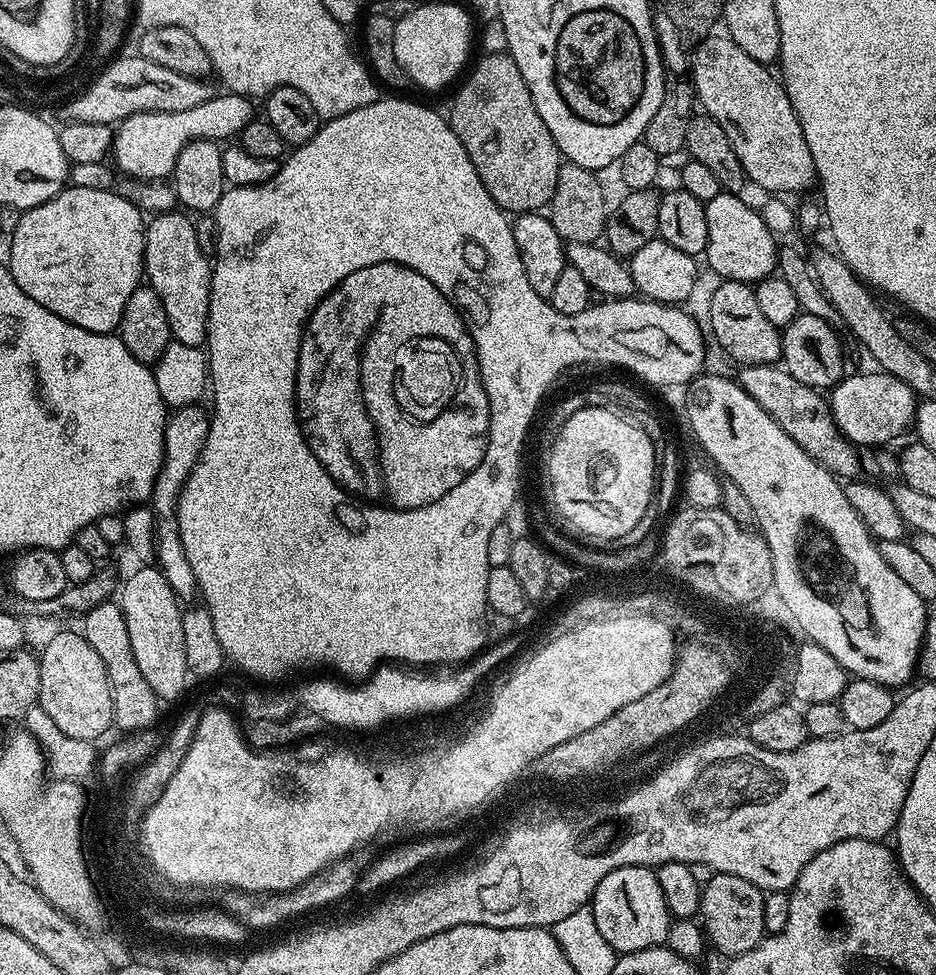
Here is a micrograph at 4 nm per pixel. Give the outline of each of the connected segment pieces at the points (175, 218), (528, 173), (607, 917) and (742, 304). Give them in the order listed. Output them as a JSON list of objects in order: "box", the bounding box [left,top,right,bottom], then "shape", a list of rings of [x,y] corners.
[{"box":[144,210,213,348],"shape":[[[173,210],[153,215],[147,221],[144,230],[144,276],[158,298],[162,298],[162,306],[166,306],[173,341],[199,348],[208,339],[213,265],[210,258],[202,254],[202,246],[198,246],[195,223],[187,218],[183,211]]]},{"box":[452,52,562,214],"shape":[[[489,52],[481,57],[476,65],[471,65],[472,73],[470,68],[463,77],[464,85],[452,100],[452,129],[458,134],[462,146],[466,146],[466,154],[470,154],[474,170],[478,170],[478,178],[482,178],[482,186],[486,186],[490,198],[494,198],[499,208],[508,214],[540,212],[551,205],[558,186],[562,157],[554,142],[554,134],[546,130],[538,106],[534,106],[534,98],[530,98],[530,86],[526,86],[526,78],[522,78],[522,70],[518,70],[518,62],[514,62],[507,52]]]},{"box":[590,866,670,954],"shape":[[[622,866],[606,874],[606,878],[598,882],[598,890],[594,890],[590,907],[602,938],[610,942],[617,954],[658,948],[667,941],[670,913],[666,898],[662,898],[662,886],[658,886],[651,867]]]},{"box":[708,279,782,365],"shape":[[[721,279],[719,283],[708,300],[708,320],[712,323],[711,339],[713,336],[717,346],[730,359],[737,360],[737,365],[775,365],[782,354],[781,329],[763,316],[762,309],[758,307],[755,287],[743,284],[741,280]]]}]

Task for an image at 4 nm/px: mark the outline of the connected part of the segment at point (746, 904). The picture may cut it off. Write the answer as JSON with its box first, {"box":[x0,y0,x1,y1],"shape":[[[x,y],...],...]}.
{"box":[698,872,766,958],"shape":[[[712,872],[709,877],[709,880],[705,879],[703,881],[700,889],[700,910],[698,913],[699,919],[702,921],[707,943],[711,947],[713,944],[721,952],[719,955],[724,958],[741,956],[746,954],[746,950],[754,950],[754,946],[758,946],[758,942],[763,940],[766,935],[764,919],[762,918],[765,893],[761,892],[758,886],[746,882],[746,878],[738,878],[734,874]]]}

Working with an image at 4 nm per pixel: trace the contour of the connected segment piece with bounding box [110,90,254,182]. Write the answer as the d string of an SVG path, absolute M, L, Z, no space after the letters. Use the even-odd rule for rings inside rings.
M227 90L214 94L202 106L193 106L181 112L143 112L115 125L116 137L112 143L111 159L116 159L117 173L125 172L136 182L167 181L178 162L178 154L191 140L228 142L239 137L240 131L254 118L253 101Z

